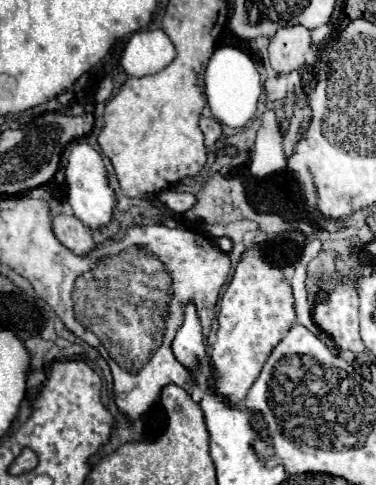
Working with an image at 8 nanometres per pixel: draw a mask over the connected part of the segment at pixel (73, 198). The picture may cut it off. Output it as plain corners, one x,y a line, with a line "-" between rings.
76,143
70,151
68,165
64,169
66,179
66,201
72,207
72,213
88,227
102,227
110,221
114,213
114,193
108,187
108,175
102,165
102,157
88,143

